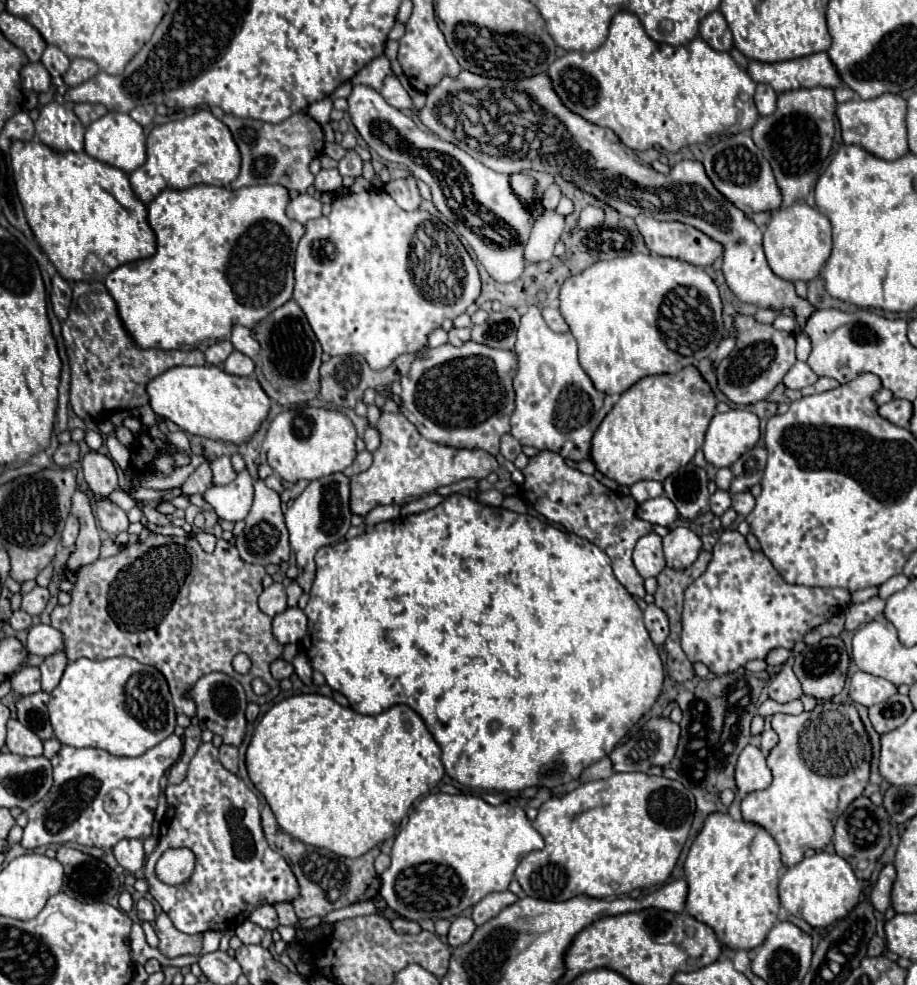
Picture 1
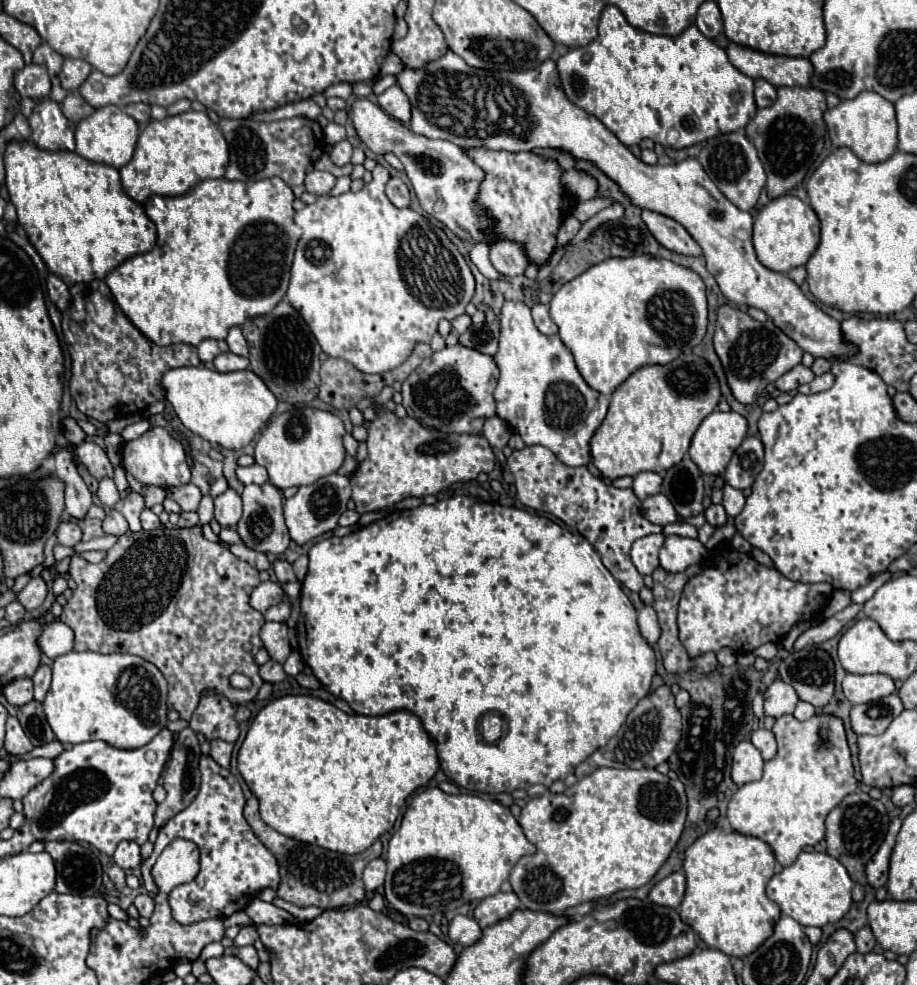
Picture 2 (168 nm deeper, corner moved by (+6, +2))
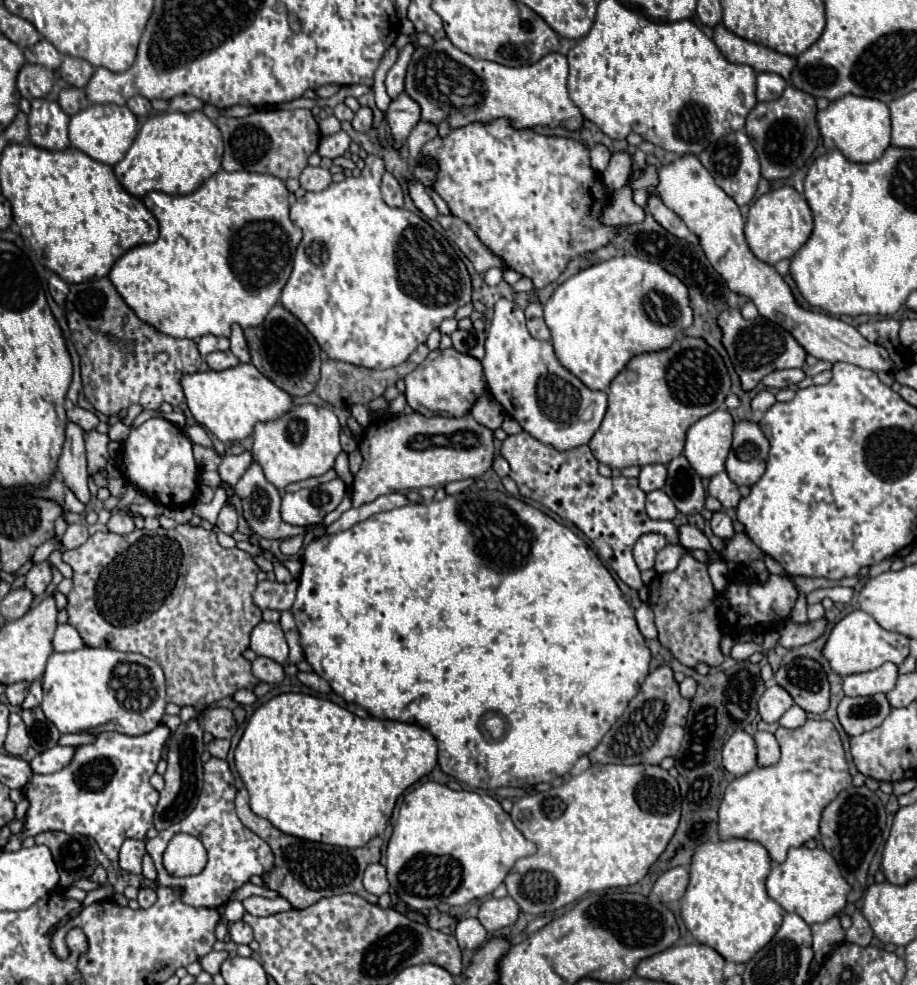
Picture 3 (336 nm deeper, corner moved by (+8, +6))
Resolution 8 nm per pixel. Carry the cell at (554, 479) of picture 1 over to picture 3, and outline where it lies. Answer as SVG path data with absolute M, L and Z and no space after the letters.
M526 432L508 436L502 442L500 454L510 464L510 478L518 484L520 496L536 500L562 520L570 520L592 542L602 564L618 574L618 578L634 590L642 588L640 570L632 560L634 542L648 532L660 532L668 542L678 542L678 528L672 522L652 520L644 512L644 492L636 478L604 478L598 474L598 460L588 446L574 448L572 452L556 452Z

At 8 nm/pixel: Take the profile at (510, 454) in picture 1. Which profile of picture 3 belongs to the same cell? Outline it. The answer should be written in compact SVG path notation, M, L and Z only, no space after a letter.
M488 392L484 396L480 396L480 400L476 400L476 404L472 406L472 412L470 414L472 414L472 418L478 424L486 426L492 432L502 426L504 416L506 416L504 414L504 408L500 408L500 404L492 402L492 396Z

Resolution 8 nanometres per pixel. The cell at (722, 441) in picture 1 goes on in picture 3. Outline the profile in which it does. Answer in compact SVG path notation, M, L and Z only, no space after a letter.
M716 410L690 426L684 456L702 478L712 478L724 470L732 446L734 420L728 410Z

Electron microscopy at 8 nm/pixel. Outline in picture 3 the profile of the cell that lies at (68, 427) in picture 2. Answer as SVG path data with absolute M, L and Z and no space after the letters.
M74 406L74 408L68 412L68 420L70 420L70 422L74 422L74 424L78 424L84 432L94 430L94 428L96 428L96 424L100 422L100 420L98 420L98 416L96 416L94 412L82 410L82 408L78 408L78 406Z

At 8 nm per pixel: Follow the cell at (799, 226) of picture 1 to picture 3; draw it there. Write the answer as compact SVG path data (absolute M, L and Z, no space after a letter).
M782 186L760 196L750 206L744 234L750 250L758 260L766 264L776 264L784 258L792 258L806 244L806 240L812 234L812 228L814 222L812 222L812 212L808 202L792 186Z

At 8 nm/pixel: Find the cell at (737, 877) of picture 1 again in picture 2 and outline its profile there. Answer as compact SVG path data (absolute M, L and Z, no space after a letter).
M722 828L706 832L688 846L684 856L688 884L680 906L682 920L706 946L726 956L746 958L774 934L774 924L780 918L780 908L766 896L766 884L774 876L774 868L774 852L760 838L724 832Z

